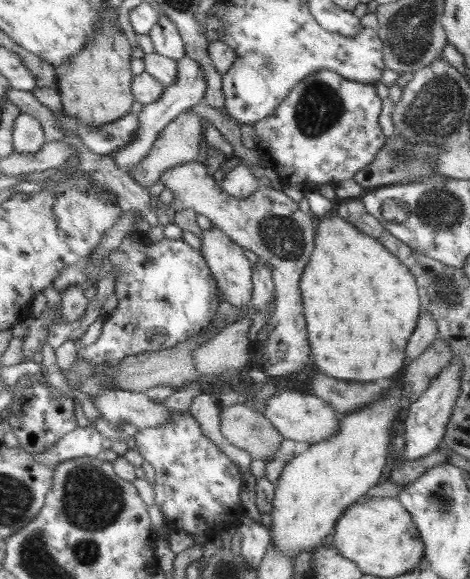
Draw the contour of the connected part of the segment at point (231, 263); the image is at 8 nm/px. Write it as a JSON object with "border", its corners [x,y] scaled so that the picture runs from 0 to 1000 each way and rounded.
{"border":[[[460,390],[445,397],[432,397],[428,415],[434,442],[443,447],[453,475],[466,485],[466,496],[470,496],[479,516],[491,520],[500,530],[532,528],[540,513],[540,468],[545,463],[538,461],[534,447],[521,440],[519,427],[506,421],[494,408],[483,406],[479,399]]]}

